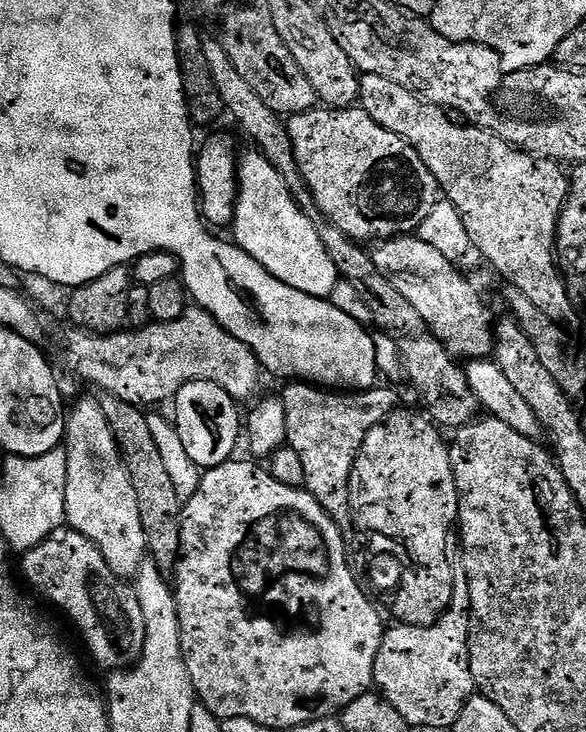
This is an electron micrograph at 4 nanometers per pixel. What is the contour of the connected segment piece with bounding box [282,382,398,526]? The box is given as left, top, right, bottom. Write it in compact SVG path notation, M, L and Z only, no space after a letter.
M292 382L282 392L286 410L287 447L298 450L306 470L304 487L330 514L335 524L347 525L350 520L348 506L348 479L356 461L356 454L366 442L366 434L376 424L397 411L396 392L392 388L366 388L363 390L321 390L307 382Z

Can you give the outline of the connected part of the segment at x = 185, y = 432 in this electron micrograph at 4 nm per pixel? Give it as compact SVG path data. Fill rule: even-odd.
M191 380L188 384L183 384L180 393L174 397L176 404L176 418L174 425L178 432L178 437L182 438L182 443L186 446L186 451L190 458L201 470L207 470L224 464L233 459L236 443L242 440L242 412L238 409L237 401L233 400L222 386L218 386L209 380Z

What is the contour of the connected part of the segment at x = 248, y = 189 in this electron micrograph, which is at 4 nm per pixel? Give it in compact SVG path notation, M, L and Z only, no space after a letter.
M258 150L251 151L238 162L233 241L279 281L311 297L329 299L340 275L318 238L318 226L297 206L277 168Z

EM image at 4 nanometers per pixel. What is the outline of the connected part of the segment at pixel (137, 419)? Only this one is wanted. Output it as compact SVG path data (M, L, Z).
M104 394L99 397L102 414L106 414L106 422L116 439L116 445L120 448L120 457L124 460L126 470L130 474L130 486L134 486L134 498L138 498L138 514L142 518L142 530L146 534L148 550L147 559L153 560L158 570L165 574L172 574L176 571L176 564L180 561L180 514L182 501L177 491L174 490L172 479L166 471L164 459L161 459L161 451L150 434L147 415L143 407L122 402L122 398L111 394Z

